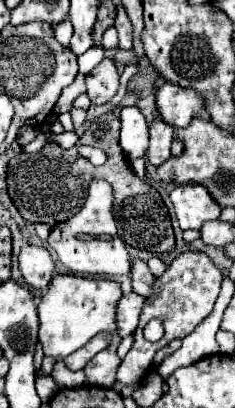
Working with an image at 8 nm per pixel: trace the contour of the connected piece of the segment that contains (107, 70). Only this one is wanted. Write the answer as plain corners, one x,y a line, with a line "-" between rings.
105,57
89,75
85,75
85,85
91,105
103,105
111,101
119,87
119,73
115,61

